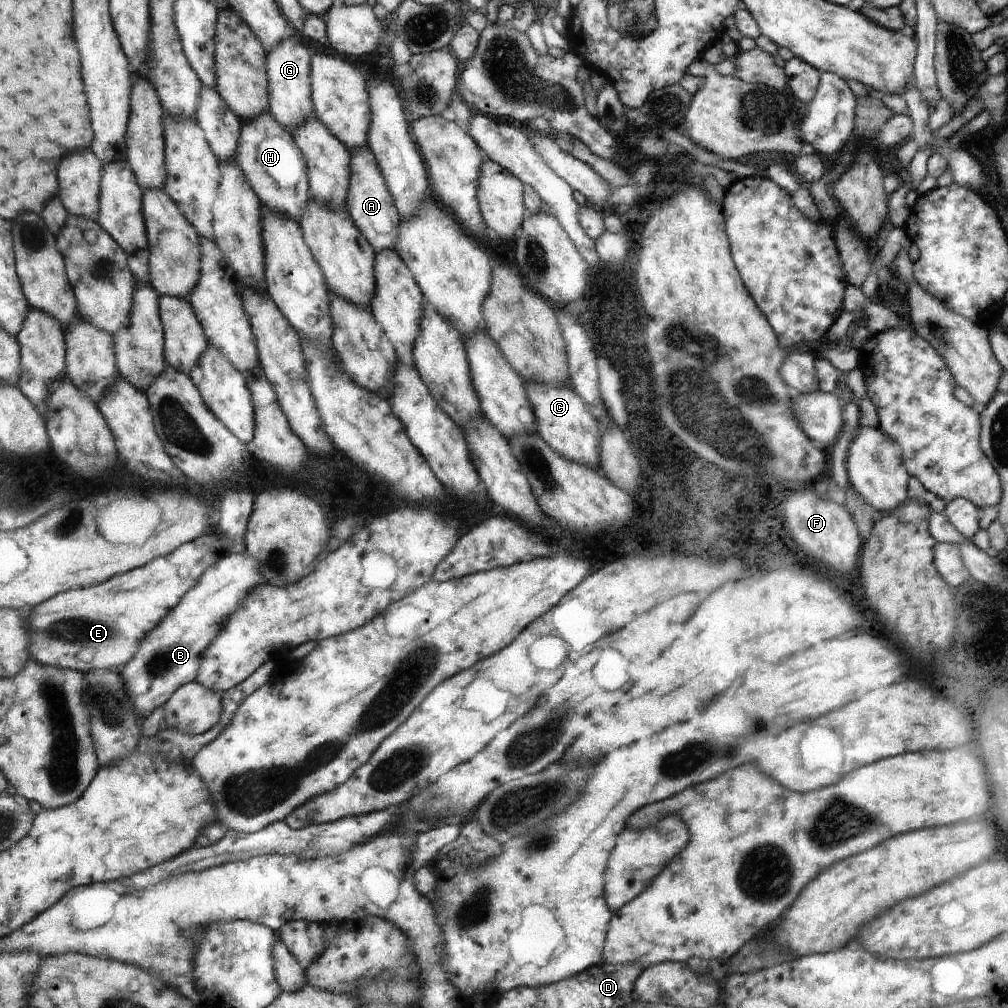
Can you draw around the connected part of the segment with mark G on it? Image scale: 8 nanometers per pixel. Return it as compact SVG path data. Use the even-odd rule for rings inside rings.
M296 34L289 41L282 41L277 48L270 49L269 93L271 94L271 115L286 129L296 129L310 117L313 100L310 100L310 52L298 40Z

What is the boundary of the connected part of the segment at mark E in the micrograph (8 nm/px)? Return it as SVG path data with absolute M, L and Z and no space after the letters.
M217 529L210 530L196 540L181 546L169 557L158 557L148 565L131 570L129 573L113 576L101 585L72 589L63 592L48 602L35 607L29 622L33 634L34 659L44 665L63 669L74 669L87 675L93 670L121 670L132 662L146 638L156 630L165 618L182 602L182 599L201 581L202 575L224 557L235 550L235 544Z

